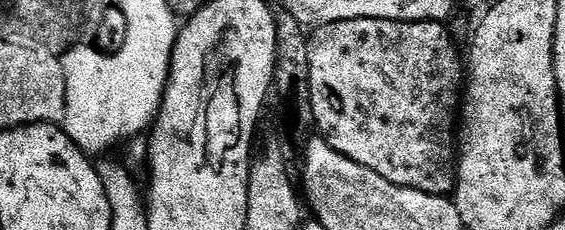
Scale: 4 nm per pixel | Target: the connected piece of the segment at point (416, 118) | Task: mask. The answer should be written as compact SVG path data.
M354 18L350 22L330 22L315 29L307 37L310 60L310 102L313 104L312 120L319 135L338 154L382 174L386 182L403 188L413 188L431 196L448 196L456 190L456 166L458 163L458 109L462 104L462 56L456 53L456 44L439 20L430 22L390 22L378 18Z

